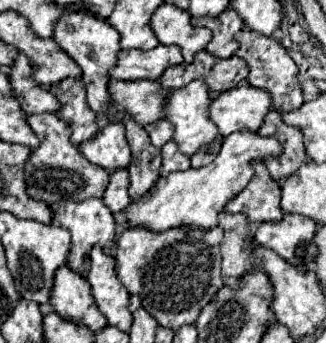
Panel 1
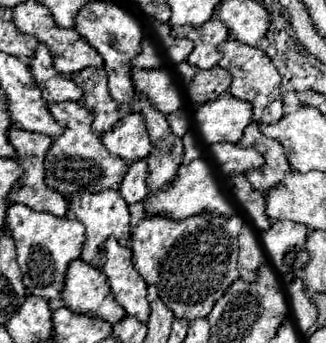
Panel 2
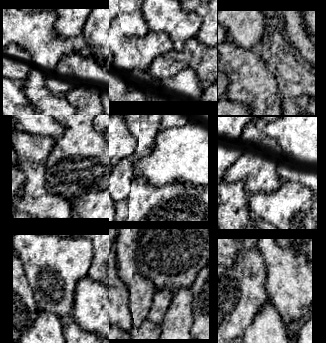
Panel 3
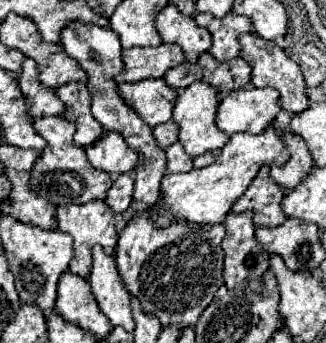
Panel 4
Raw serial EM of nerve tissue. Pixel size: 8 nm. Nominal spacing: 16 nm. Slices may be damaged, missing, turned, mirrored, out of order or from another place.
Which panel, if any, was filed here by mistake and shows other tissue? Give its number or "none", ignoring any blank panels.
none

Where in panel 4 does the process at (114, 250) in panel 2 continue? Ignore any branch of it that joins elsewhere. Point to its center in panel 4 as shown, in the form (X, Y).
(114, 299)

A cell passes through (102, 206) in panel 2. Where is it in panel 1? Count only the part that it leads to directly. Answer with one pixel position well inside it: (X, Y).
(91, 222)

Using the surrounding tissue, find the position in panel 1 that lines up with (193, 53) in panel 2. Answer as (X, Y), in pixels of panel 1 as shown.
(212, 42)

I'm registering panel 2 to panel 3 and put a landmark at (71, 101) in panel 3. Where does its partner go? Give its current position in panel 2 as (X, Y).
(79, 83)

